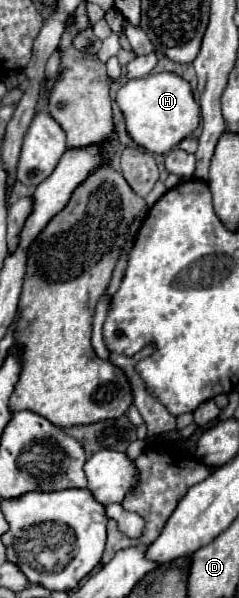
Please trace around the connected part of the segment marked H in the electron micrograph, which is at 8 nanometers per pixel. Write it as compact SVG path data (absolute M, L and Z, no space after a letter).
M150 73L124 83L116 93L128 135L150 153L168 153L200 123L200 107L192 97L188 81L176 73Z

